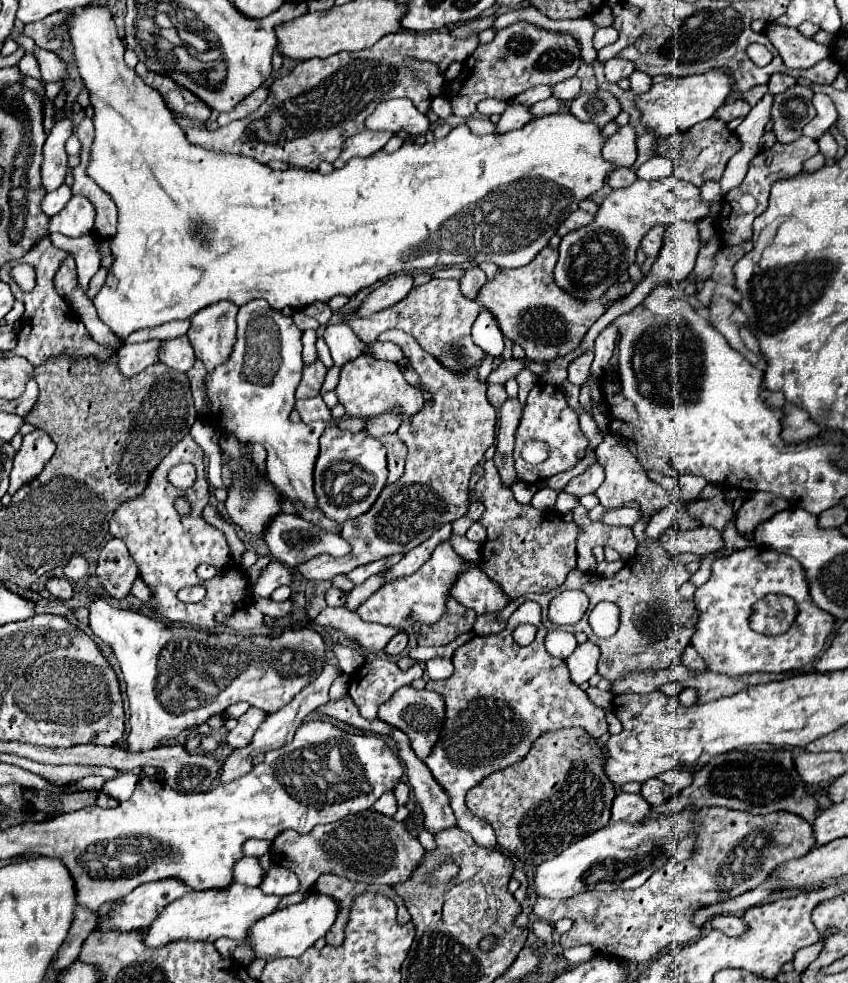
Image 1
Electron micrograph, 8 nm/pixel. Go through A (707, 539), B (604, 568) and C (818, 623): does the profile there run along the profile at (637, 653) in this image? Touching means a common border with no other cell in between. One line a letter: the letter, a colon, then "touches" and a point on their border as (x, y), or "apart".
A: touches (663, 548)
B: touches (611, 576)
C: touches (695, 624)

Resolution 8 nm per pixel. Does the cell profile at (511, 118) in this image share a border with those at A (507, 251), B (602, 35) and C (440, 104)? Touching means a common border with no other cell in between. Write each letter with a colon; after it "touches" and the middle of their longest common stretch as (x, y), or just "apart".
A: touches (515, 128)
B: apart
C: apart

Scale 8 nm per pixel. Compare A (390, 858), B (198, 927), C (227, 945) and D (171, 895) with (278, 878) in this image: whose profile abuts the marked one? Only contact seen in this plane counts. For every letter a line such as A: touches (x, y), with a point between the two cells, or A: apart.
A: touches (293, 871)
B: touches (269, 893)
C: apart
D: apart

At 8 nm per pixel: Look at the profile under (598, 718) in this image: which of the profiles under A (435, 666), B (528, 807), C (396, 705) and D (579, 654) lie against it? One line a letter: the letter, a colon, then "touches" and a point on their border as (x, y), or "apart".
A: touches (444, 677)
B: touches (509, 766)
C: touches (444, 719)
D: touches (569, 674)

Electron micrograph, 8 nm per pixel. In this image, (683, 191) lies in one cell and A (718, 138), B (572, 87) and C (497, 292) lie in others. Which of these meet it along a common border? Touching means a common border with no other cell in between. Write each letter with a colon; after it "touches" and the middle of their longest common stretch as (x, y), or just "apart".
A: touches (686, 181)
B: apart
C: touches (568, 292)

